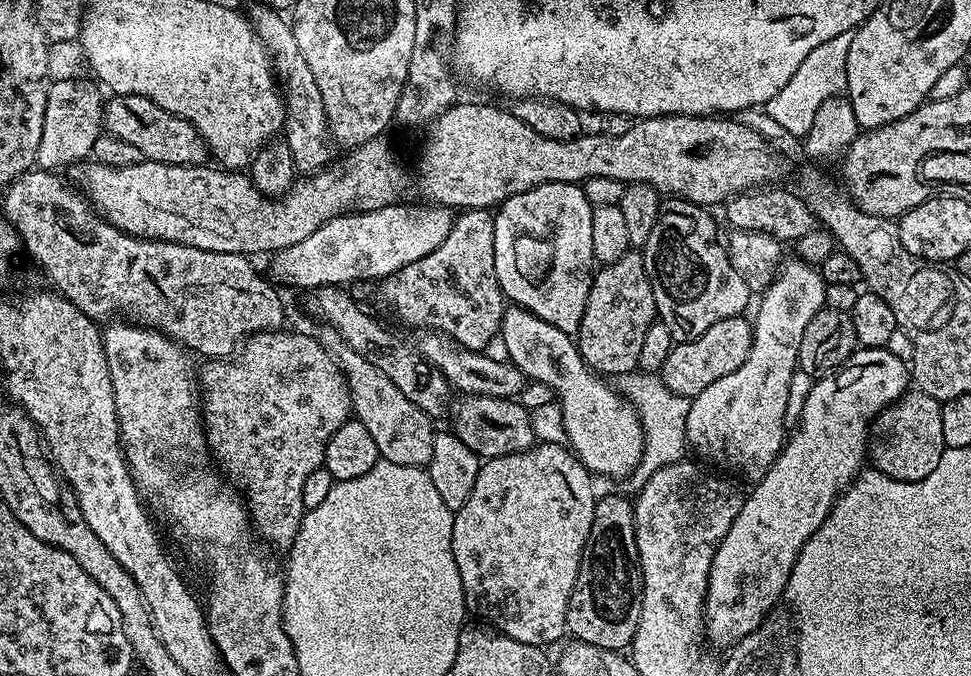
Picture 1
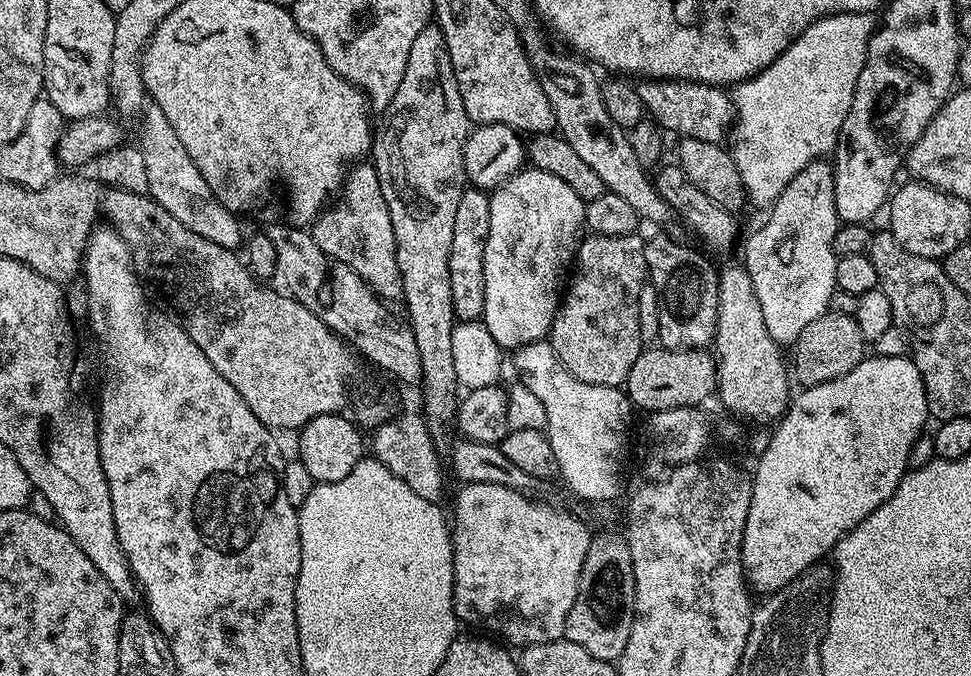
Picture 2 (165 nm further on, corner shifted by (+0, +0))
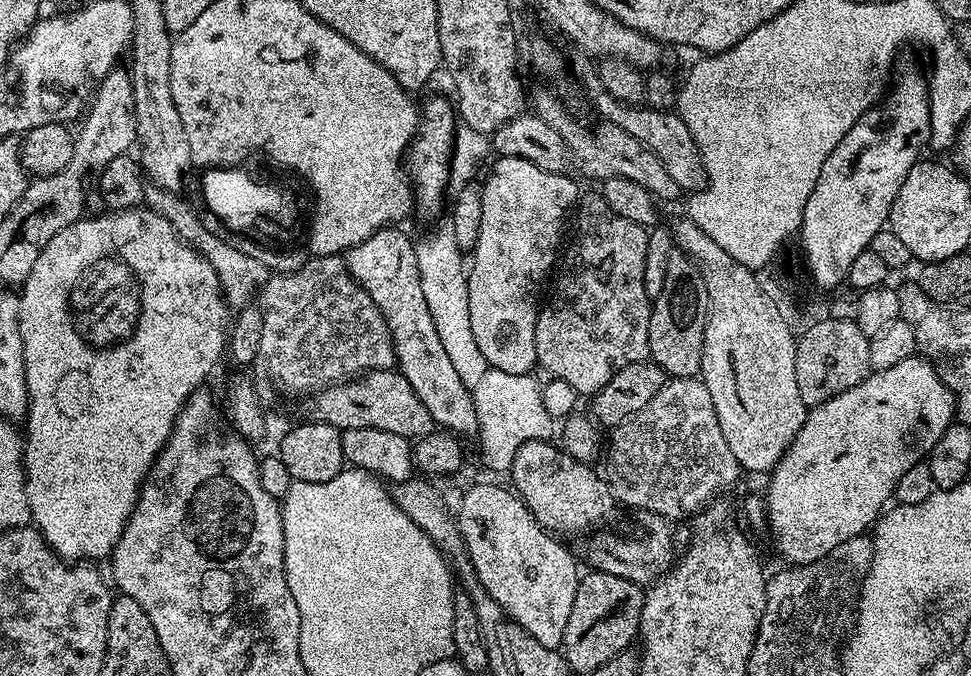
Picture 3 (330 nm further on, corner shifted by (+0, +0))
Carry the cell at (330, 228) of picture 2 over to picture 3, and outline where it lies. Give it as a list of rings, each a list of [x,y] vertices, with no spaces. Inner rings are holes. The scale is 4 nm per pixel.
[[[389,226],[370,234],[366,242],[348,249],[344,264],[350,274],[374,298],[374,306],[382,314],[390,330],[390,338],[396,355],[395,367],[410,382],[414,394],[422,398],[422,406],[430,410],[433,425],[460,438],[475,437],[478,433],[478,414],[474,410],[471,387],[465,377],[454,370],[450,354],[442,347],[442,338],[430,318],[430,306],[426,306],[426,294],[422,294],[422,278],[418,270],[418,258],[413,237],[403,232],[403,227]]]

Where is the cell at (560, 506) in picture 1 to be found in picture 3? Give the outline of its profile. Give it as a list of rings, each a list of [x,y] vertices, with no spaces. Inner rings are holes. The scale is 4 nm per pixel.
[[[476,484],[473,488],[468,488],[464,492],[464,497],[460,500],[460,512],[458,508],[458,519],[460,521],[460,532],[464,536],[464,541],[468,547],[470,554],[470,562],[474,566],[474,570],[478,574],[478,578],[482,582],[482,586],[486,586],[486,594],[490,598],[494,598],[494,602],[498,602],[498,606],[502,606],[502,610],[514,622],[518,622],[518,626],[522,626],[522,630],[529,632],[534,638],[538,638],[538,642],[542,642],[542,646],[553,650],[559,649],[564,643],[564,635],[566,634],[566,622],[570,618],[570,609],[574,606],[574,594],[580,585],[581,573],[576,572],[576,560],[568,553],[568,548],[564,544],[559,544],[557,537],[549,532],[547,528],[541,526],[532,516],[532,512],[524,504],[524,501],[516,495],[511,487],[503,488],[500,484]]]

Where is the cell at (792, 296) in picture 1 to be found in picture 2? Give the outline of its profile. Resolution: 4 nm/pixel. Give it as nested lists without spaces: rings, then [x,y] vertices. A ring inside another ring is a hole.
[[[821,158],[810,162],[778,194],[778,198],[767,209],[768,217],[757,232],[748,236],[744,244],[742,263],[750,274],[750,282],[754,282],[754,294],[758,294],[758,306],[762,306],[762,319],[766,322],[766,330],[770,330],[770,338],[774,338],[781,346],[795,345],[796,339],[814,322],[814,318],[829,311],[828,303],[836,293],[836,249],[834,238],[842,223],[834,206],[834,174],[832,165]]]

